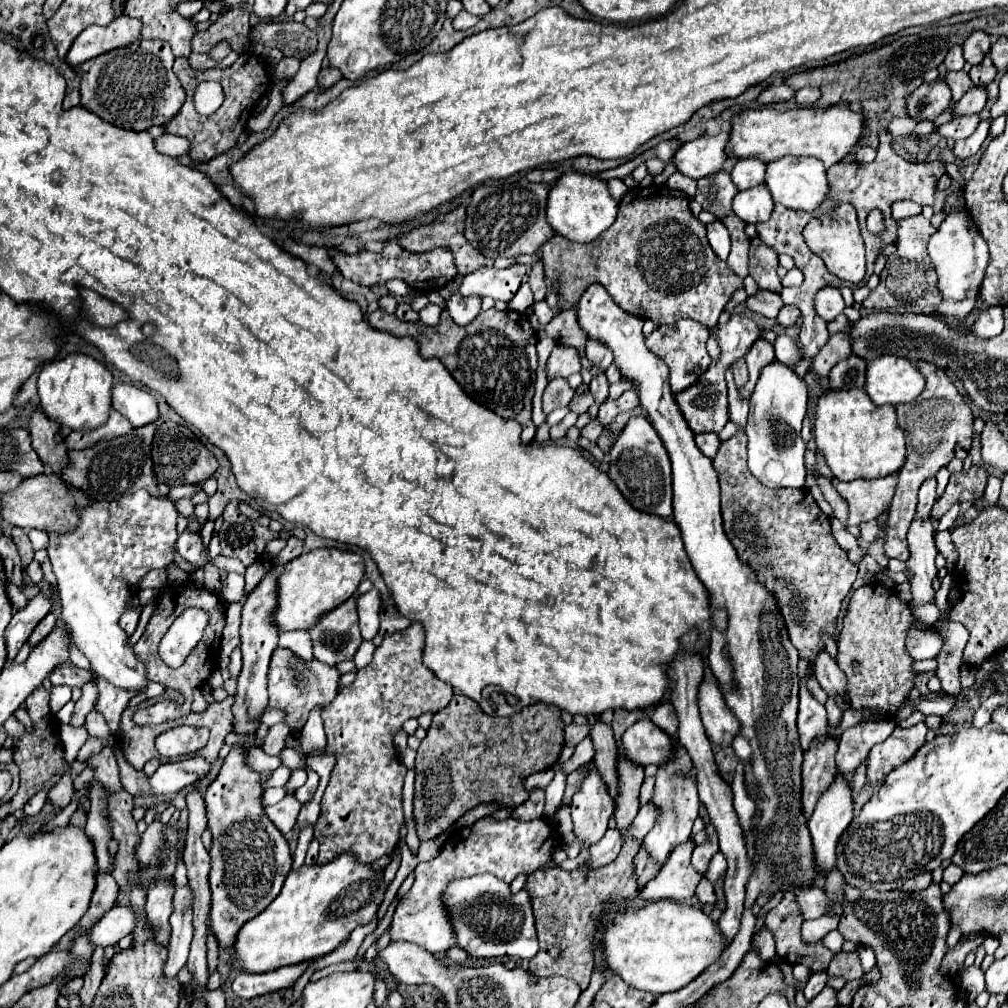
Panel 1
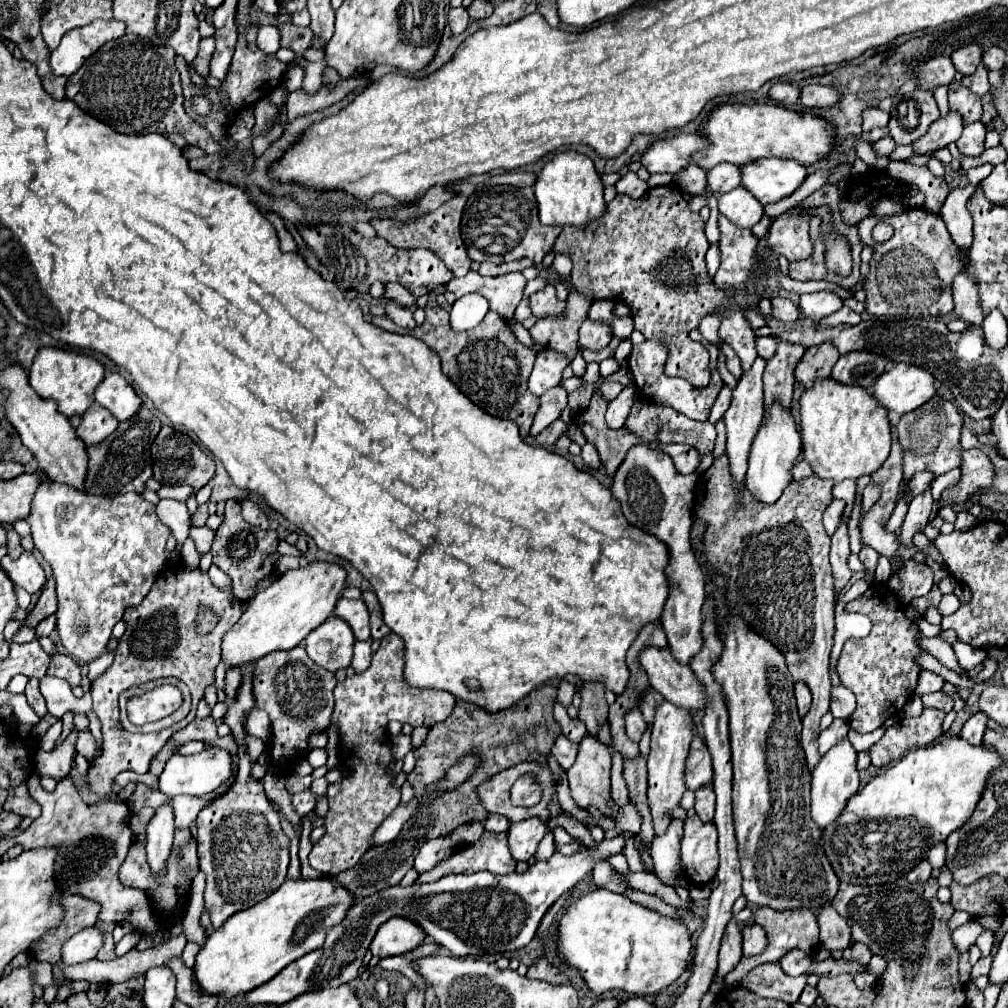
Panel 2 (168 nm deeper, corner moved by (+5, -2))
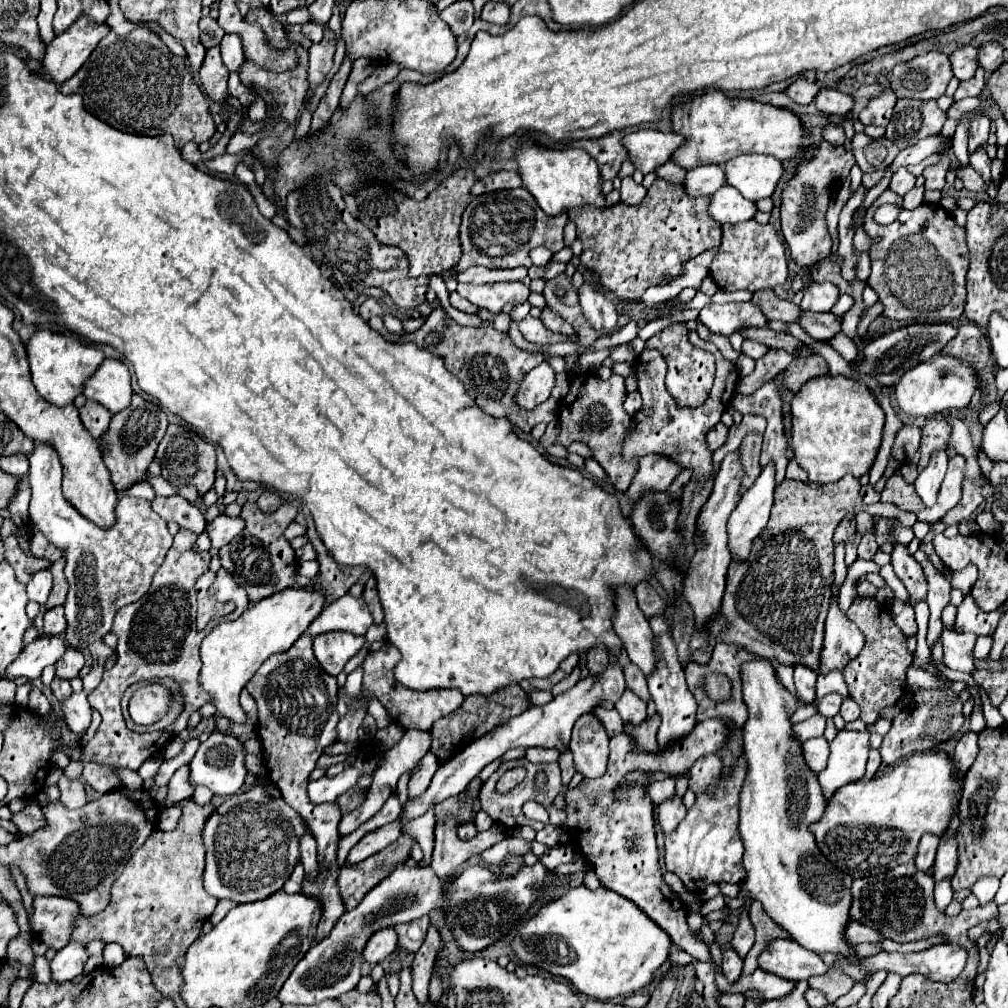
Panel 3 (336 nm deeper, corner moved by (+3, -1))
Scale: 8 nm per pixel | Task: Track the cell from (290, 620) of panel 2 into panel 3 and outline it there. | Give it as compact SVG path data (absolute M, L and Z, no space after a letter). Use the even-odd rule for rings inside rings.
M290 587L252 603L236 621L224 621L214 627L208 637L204 637L200 647L200 683L212 695L212 703L216 703L218 713L232 719L234 723L246 723L248 715L238 703L242 687L252 679L252 675L272 653L288 651L296 643L296 639L310 627L310 623L322 613L324 605L326 595L322 591L314 587Z

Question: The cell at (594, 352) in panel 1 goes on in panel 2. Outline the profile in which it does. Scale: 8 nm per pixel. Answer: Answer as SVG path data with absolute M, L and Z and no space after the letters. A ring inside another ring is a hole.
M586 318L580 326L580 344L588 350L602 350L612 340L612 328L608 322Z

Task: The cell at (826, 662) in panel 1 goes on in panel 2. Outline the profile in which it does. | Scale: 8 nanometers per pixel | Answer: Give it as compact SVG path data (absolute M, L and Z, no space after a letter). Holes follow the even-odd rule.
M844 686L832 688L832 706L830 706L830 712L834 714L834 718L850 720L854 708L856 708L856 698L854 698L854 694L848 688L844 688Z

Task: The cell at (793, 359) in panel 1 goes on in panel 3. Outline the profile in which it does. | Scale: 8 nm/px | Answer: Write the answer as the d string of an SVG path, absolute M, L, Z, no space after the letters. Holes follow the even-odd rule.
M746 339L746 341L744 341L744 345L742 345L742 353L744 353L744 355L748 355L748 357L752 357L752 359L760 359L762 355L766 355L766 353L768 353L768 347L766 347L766 345L762 345L762 343L758 343L758 341Z

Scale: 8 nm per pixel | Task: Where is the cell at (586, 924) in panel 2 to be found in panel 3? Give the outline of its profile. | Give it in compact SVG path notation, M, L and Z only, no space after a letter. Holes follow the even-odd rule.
M576 887L542 907L536 917L518 929L510 945L522 963L530 963L552 975L566 977L580 993L592 999L608 1001L612 997L628 997L642 991L644 987L650 987L654 983L656 971L670 959L672 939L640 907L630 903L630 899L624 899L622 895L616 895L604 887L596 891L588 887Z

